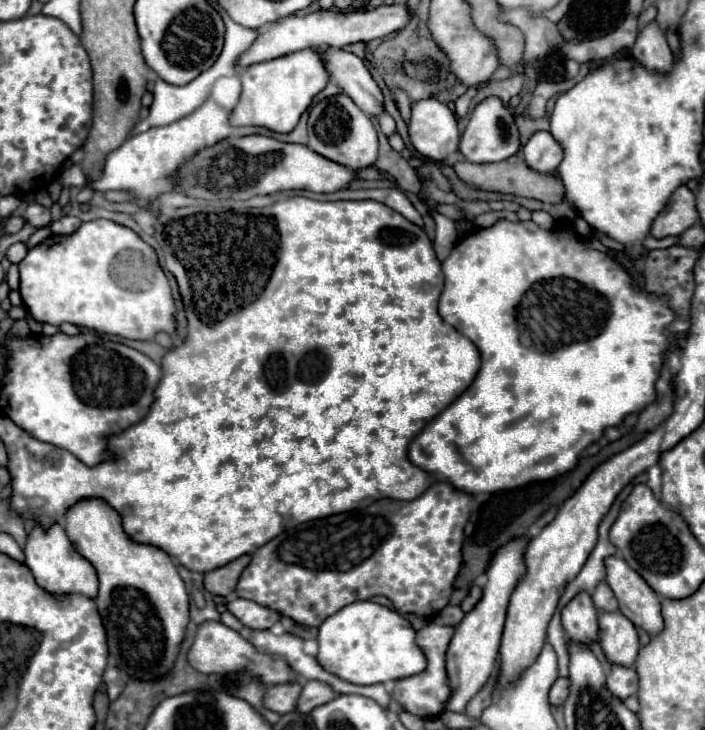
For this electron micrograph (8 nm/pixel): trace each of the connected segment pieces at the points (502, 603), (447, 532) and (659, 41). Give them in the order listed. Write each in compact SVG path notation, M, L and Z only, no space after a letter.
M517 539L515 543L509 543L495 553L495 557L491 559L491 565L487 569L487 585L483 587L481 601L455 627L455 635L449 643L447 659L445 659L447 679L449 679L449 687L451 687L451 697L445 703L445 711L463 713L465 705L487 683L487 679L495 667L509 595L515 589L519 575L523 575L523 551L525 551L525 547Z
M439 481L413 501L397 501L395 505L393 499L381 499L357 511L309 521L305 527L293 527L259 547L243 571L235 593L237 597L271 607L305 627L319 627L341 607L357 599L371 599L373 595L387 597L403 615L435 619L437 613L447 607L453 593L453 581L463 561L463 527L475 509L477 501L473 495L455 489L447 481Z
M657 21L647 23L637 31L637 43L631 49L631 55L639 59L647 69L653 71L669 71L673 63L673 53L667 45L665 33L657 25Z

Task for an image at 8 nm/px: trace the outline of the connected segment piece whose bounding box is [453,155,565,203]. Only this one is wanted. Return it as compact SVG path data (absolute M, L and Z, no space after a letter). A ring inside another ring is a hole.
M513 155L505 161L499 161L493 165L477 165L477 163L469 163L469 161L459 161L453 165L455 173L459 175L459 179L463 179L469 185L475 185L479 189L487 189L487 191L499 191L499 193L511 193L511 195L521 195L521 197L533 197L539 199L543 203L559 203L565 197L565 187L559 175L555 173L539 173L533 171L521 157Z

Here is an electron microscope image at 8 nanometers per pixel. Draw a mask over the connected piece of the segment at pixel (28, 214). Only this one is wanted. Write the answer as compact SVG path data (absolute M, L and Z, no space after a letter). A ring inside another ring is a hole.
M31 203L31 205L25 209L23 219L25 219L25 223L29 223L29 225L33 225L33 227L45 227L45 225L51 223L51 211L45 209L45 207L39 205L39 203Z

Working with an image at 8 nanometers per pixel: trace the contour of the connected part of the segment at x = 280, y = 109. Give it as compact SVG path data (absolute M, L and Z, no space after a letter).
M307 49L247 67L241 73L241 83L243 91L239 103L231 111L231 125L255 125L275 133L291 133L299 117L311 105L311 99L327 85L327 71L323 71L323 63L319 63L319 51Z

